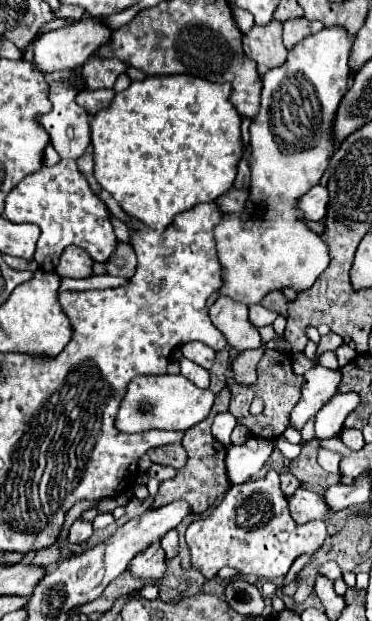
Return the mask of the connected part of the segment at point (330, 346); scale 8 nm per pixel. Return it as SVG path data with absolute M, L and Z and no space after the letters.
M330 332L325 336L322 336L320 342L317 346L317 352L314 359L314 364L318 362L319 357L321 354L328 350L336 350L339 346L344 343L343 338L334 332Z

